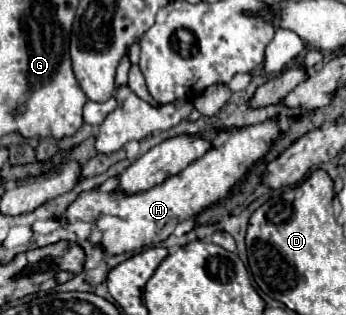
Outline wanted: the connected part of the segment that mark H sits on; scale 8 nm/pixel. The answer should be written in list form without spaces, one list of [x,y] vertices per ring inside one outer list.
[[[268,120],[262,124],[236,130],[228,136],[226,144],[218,148],[210,148],[204,156],[194,160],[180,174],[166,178],[162,184],[142,194],[124,196],[120,192],[96,192],[96,190],[82,192],[68,206],[60,222],[72,224],[76,220],[92,220],[102,234],[98,246],[112,256],[124,252],[136,252],[146,246],[156,246],[174,232],[178,222],[192,218],[210,204],[218,202],[220,198],[226,198],[233,186],[245,178],[252,164],[268,152],[270,144],[276,138],[278,138],[276,120]]]

